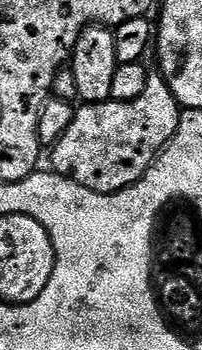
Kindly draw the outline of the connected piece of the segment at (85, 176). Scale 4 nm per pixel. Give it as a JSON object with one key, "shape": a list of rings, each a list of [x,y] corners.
{"shape":[[[157,71],[150,73],[140,99],[109,100],[101,105],[83,104],[81,108],[75,112],[68,131],[52,147],[52,169],[97,193],[115,193],[136,184],[172,139],[180,116],[178,101]]]}

